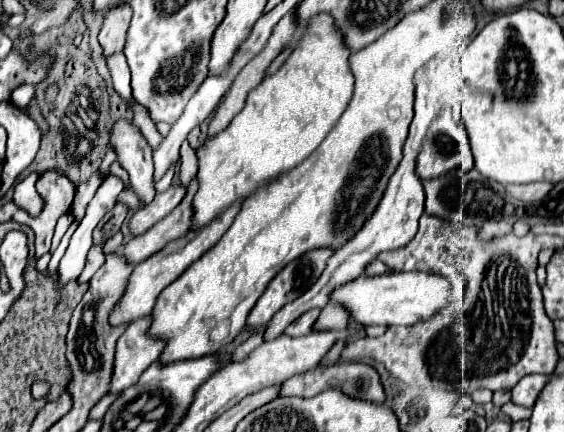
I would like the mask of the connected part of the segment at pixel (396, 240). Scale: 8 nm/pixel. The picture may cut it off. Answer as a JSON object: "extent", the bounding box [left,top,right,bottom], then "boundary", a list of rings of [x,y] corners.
{"extent":[264,100,440,342],"boundary":[[[424,100],[424,104],[416,104],[414,106],[414,112],[416,114],[414,114],[414,120],[410,124],[410,134],[408,134],[406,144],[404,144],[404,158],[402,158],[400,166],[396,168],[396,172],[392,174],[392,180],[388,182],[388,192],[384,192],[384,200],[380,202],[380,208],[376,208],[376,212],[372,214],[372,220],[368,220],[368,224],[364,224],[364,228],[352,240],[348,240],[348,244],[344,244],[344,248],[340,248],[340,250],[336,250],[332,254],[332,258],[328,260],[326,270],[320,276],[320,280],[308,292],[304,292],[300,298],[296,298],[294,302],[288,302],[284,308],[280,308],[274,314],[274,318],[268,322],[268,326],[264,330],[264,340],[266,342],[282,336],[284,330],[298,316],[302,316],[304,312],[308,312],[312,308],[324,308],[328,304],[330,290],[336,288],[336,286],[340,286],[340,284],[344,284],[344,280],[354,280],[354,276],[360,276],[364,272],[366,264],[370,260],[374,260],[378,252],[402,248],[402,246],[406,246],[416,236],[418,218],[424,212],[424,186],[420,182],[420,176],[416,174],[416,158],[420,154],[424,136],[426,136],[426,132],[430,128],[432,120],[436,120],[436,116],[440,112],[440,106],[428,104]]]}

